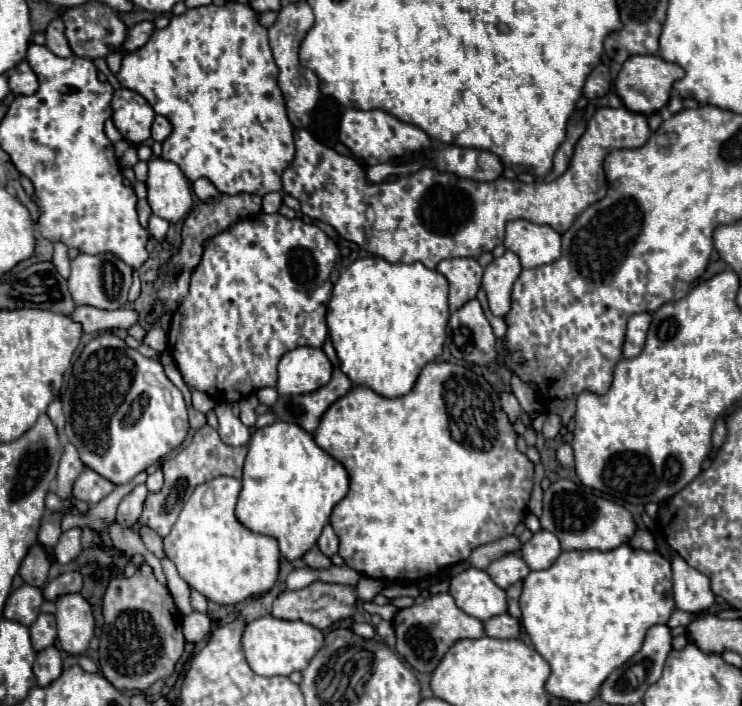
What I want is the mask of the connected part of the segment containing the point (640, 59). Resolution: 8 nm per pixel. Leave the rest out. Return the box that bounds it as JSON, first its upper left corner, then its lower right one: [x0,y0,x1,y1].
[615,56,685,116]

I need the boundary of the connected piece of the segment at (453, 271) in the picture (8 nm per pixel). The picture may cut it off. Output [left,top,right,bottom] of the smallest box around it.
[437,258,483,312]

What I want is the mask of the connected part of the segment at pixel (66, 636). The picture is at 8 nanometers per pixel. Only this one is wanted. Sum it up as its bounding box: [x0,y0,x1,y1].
[57,594,93,656]

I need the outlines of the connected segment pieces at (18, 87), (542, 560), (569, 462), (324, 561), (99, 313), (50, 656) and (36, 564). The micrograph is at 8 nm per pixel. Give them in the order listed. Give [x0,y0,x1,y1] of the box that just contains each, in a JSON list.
[[9,62,37,94],[521,530,561,570],[557,444,573,468],[303,546,331,570],[71,306,139,332],[33,646,61,686],[19,544,49,588]]

